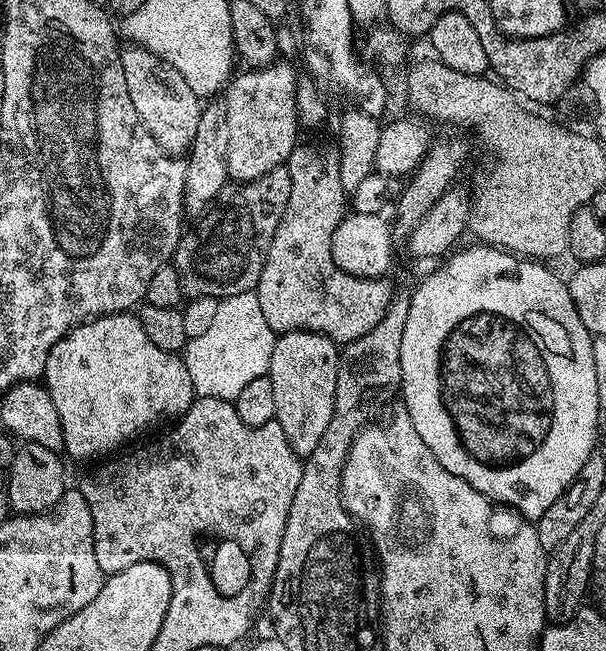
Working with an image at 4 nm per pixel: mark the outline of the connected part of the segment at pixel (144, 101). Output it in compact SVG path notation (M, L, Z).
M124 46L121 47L120 57L122 58L122 74L126 74L126 90L130 90L130 102L134 102L134 110L138 110L138 118L142 118L142 126L146 126L146 130L150 130L150 134L154 138L154 142L158 142L158 146L170 156L177 158L183 157L185 153L191 149L194 138L198 134L198 122L202 111L201 97L194 94L194 90L190 90L189 84L186 83L186 78L182 78L182 74L178 74L178 70L174 70L172 64L168 64L160 56L155 56L153 52L143 46Z

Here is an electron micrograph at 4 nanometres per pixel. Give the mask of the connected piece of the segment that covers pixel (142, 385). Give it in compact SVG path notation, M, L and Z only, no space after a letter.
M136 314L97 316L72 329L50 350L42 380L50 398L54 398L58 420L62 422L63 451L76 460L115 453L123 440L146 431L151 424L167 416L183 416L194 399L190 370L186 370L183 359L175 352L158 350L158 346L146 338L146 330L142 330L142 322Z

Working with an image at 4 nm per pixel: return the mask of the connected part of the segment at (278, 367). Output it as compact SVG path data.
M286 332L276 337L267 376L274 386L275 420L286 434L286 442L298 457L314 454L334 414L334 390L338 382L341 349L321 332Z

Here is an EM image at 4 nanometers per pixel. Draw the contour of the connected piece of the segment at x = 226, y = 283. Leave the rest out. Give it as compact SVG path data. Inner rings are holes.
M281 166L262 174L257 180L246 180L237 183L220 193L220 199L209 207L207 213L199 217L196 228L196 240L185 235L176 249L174 267L180 276L180 284L184 287L185 297L214 296L223 298L251 292L256 287L262 274L262 266L266 262L266 254L270 250L270 242L274 242L274 230L278 230L278 222L282 222L282 214L286 214L286 202L290 202L290 170Z

